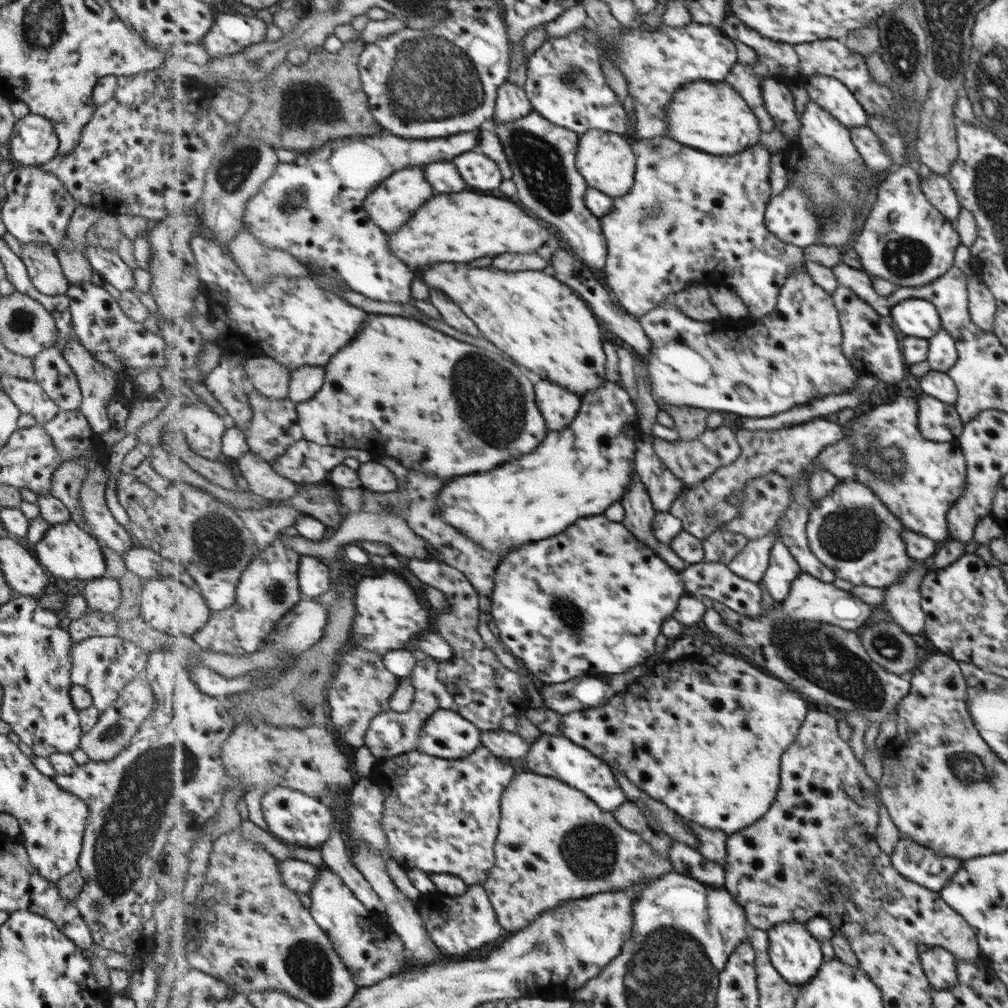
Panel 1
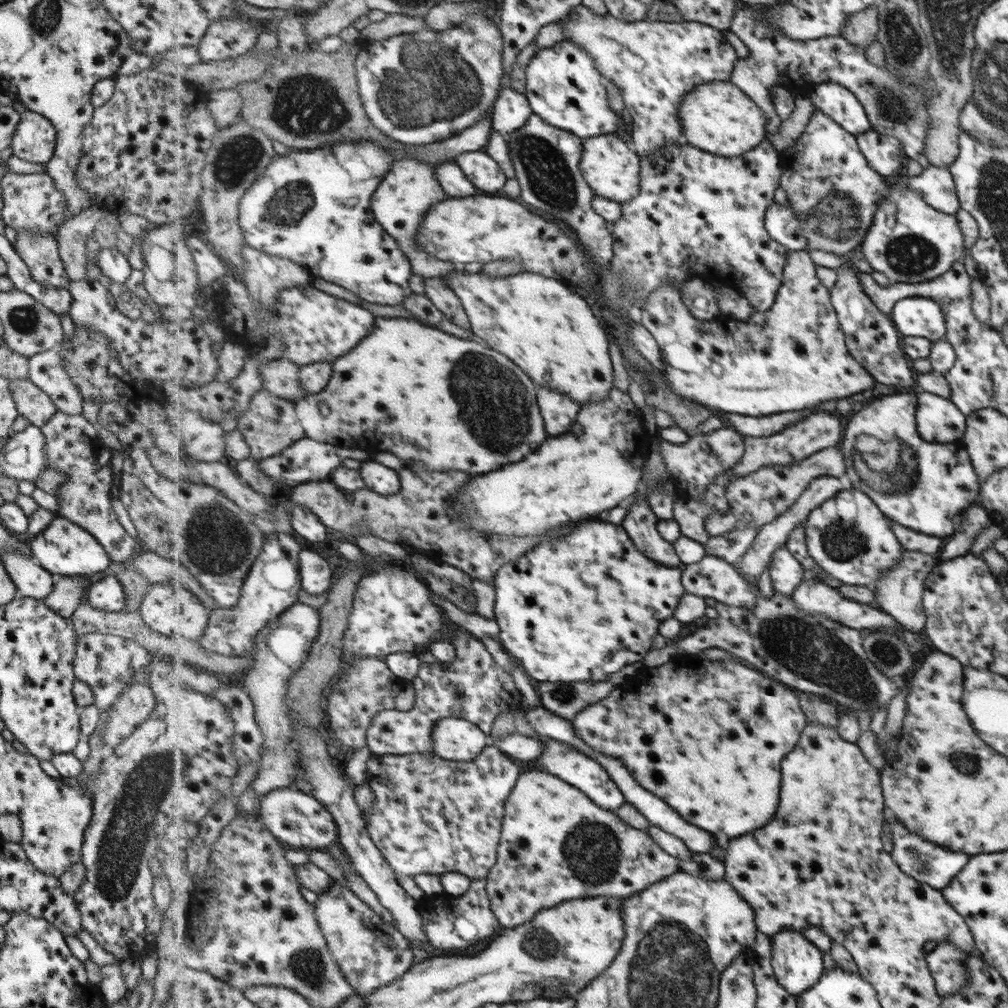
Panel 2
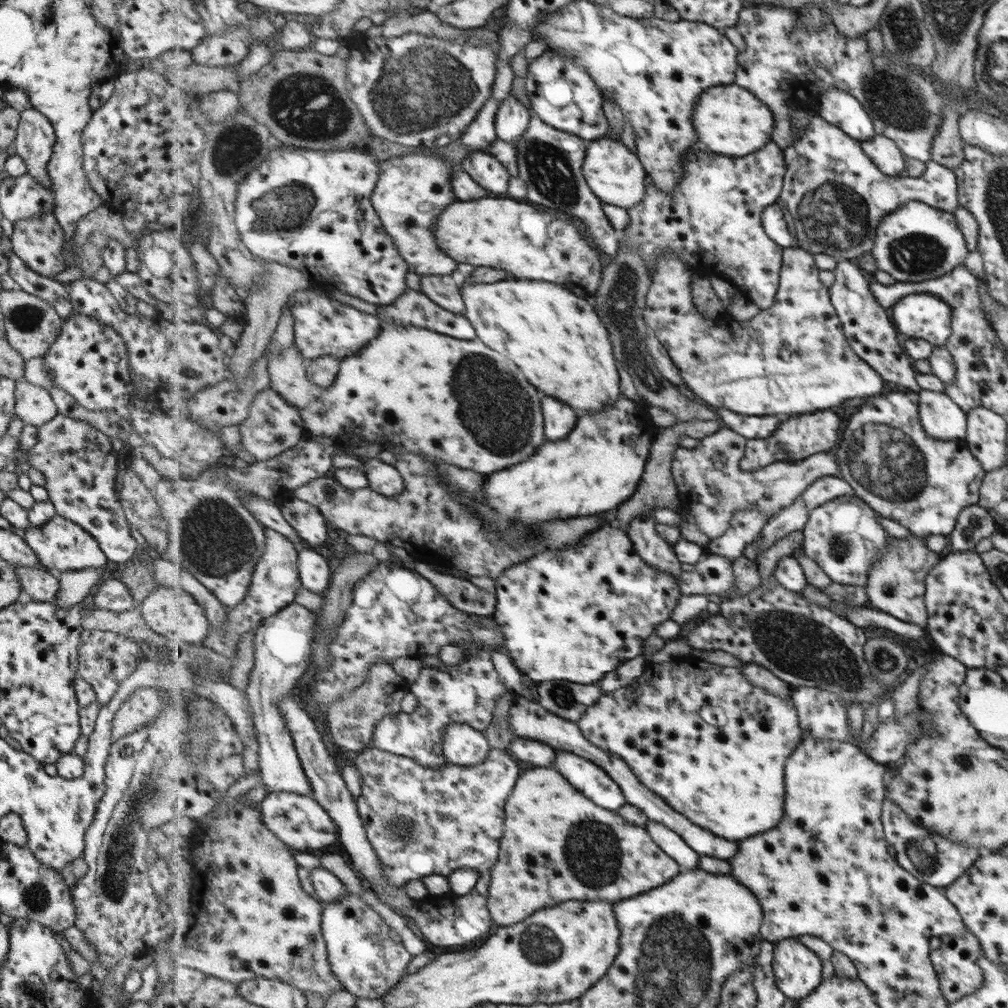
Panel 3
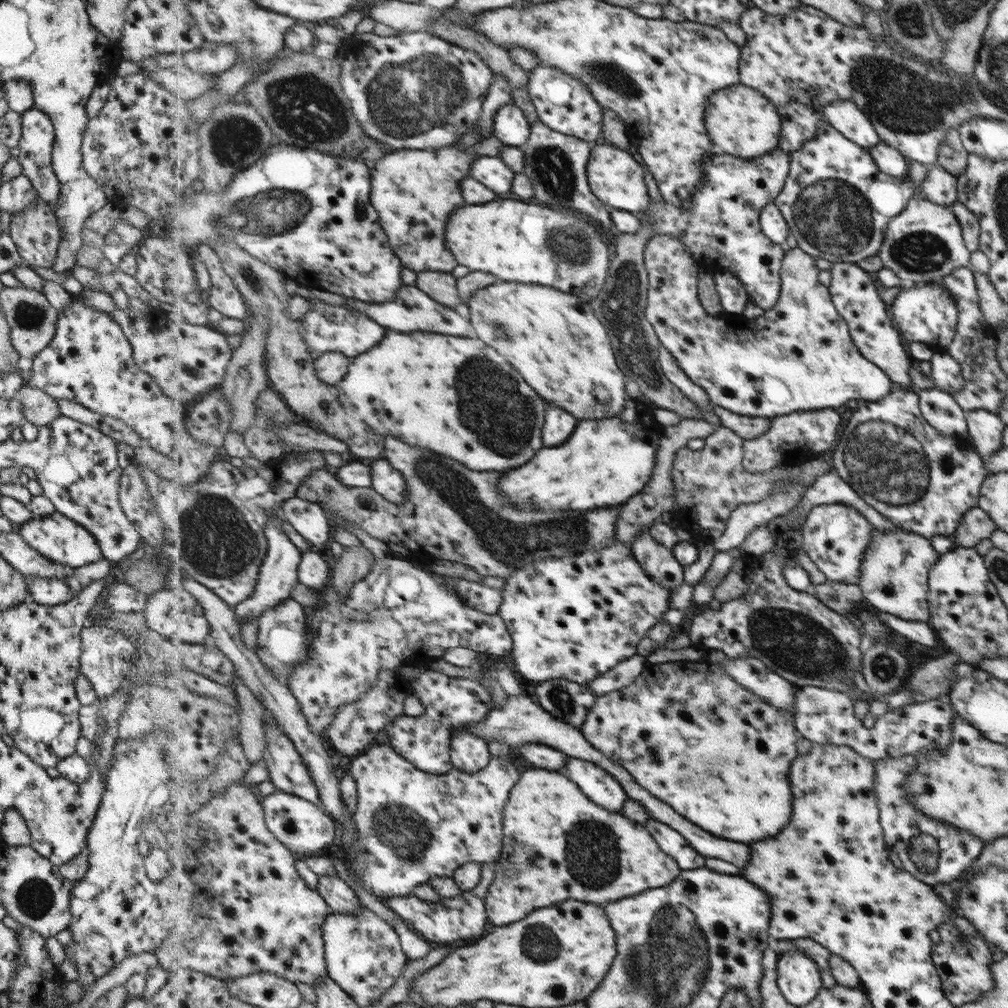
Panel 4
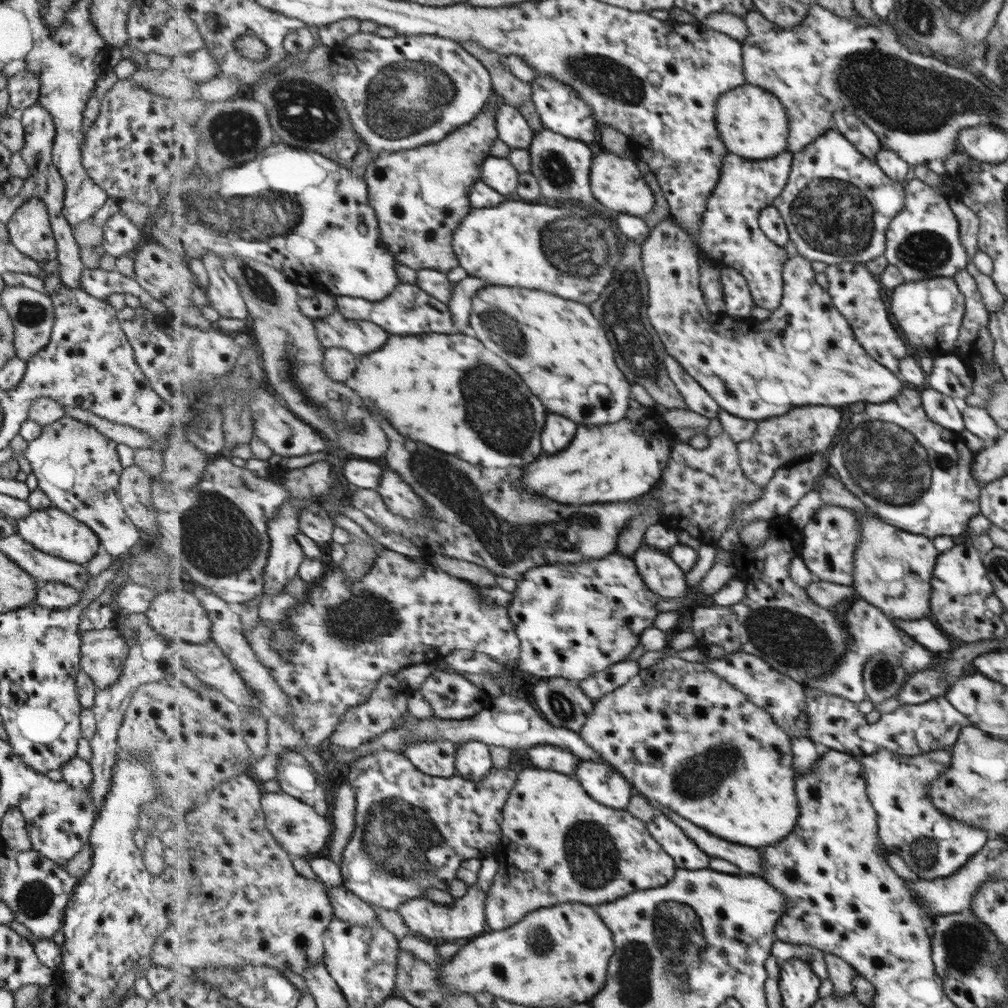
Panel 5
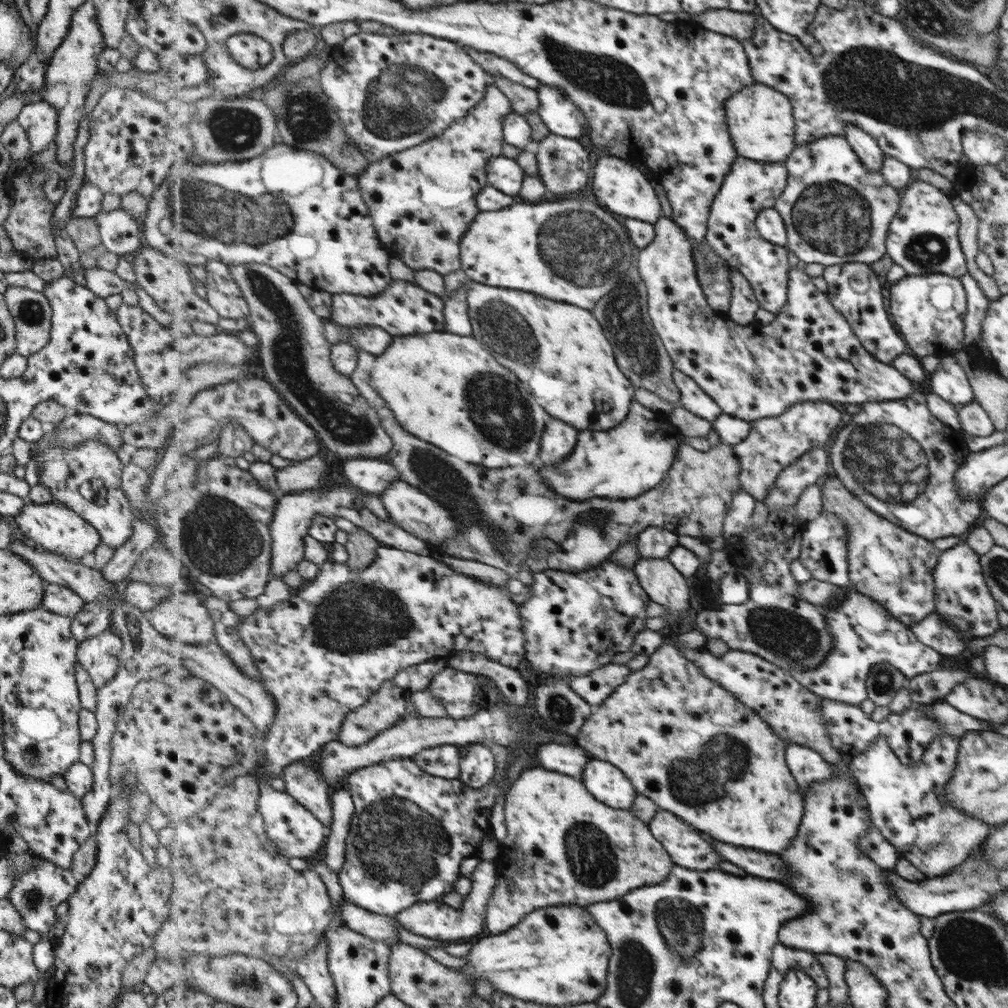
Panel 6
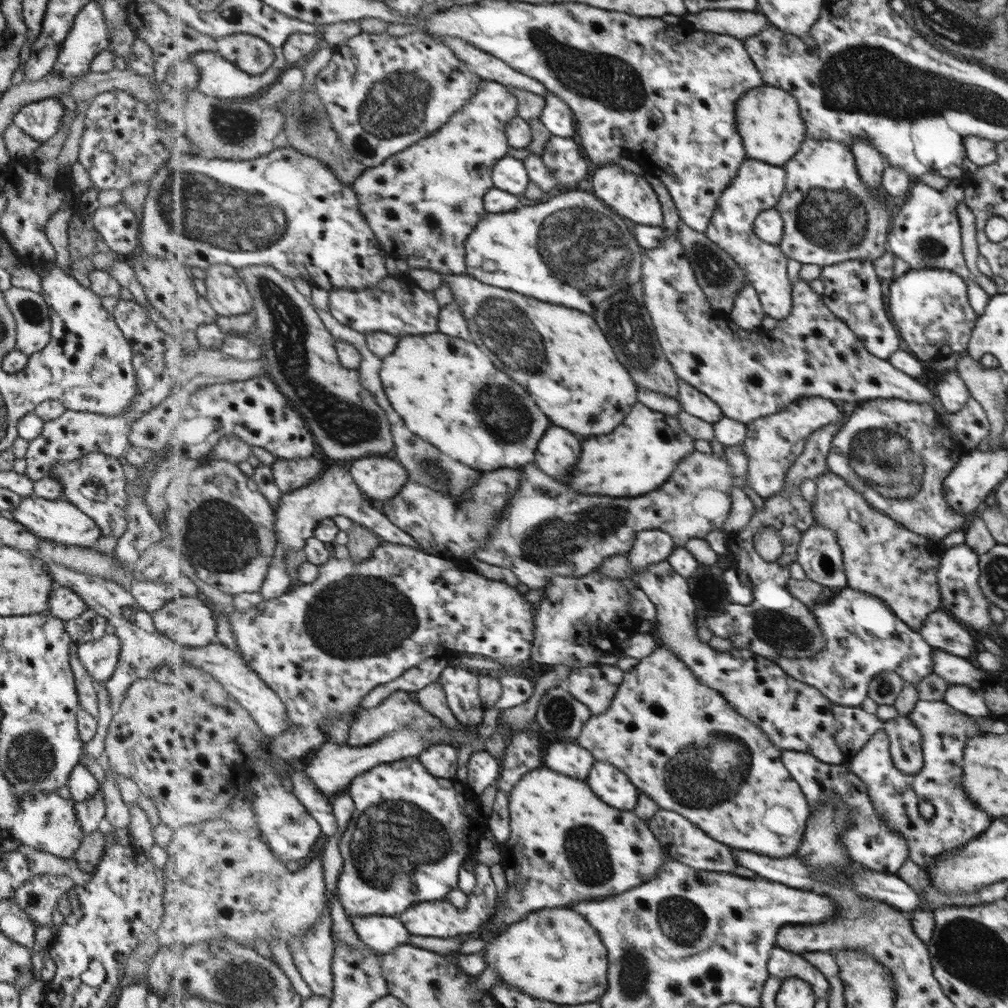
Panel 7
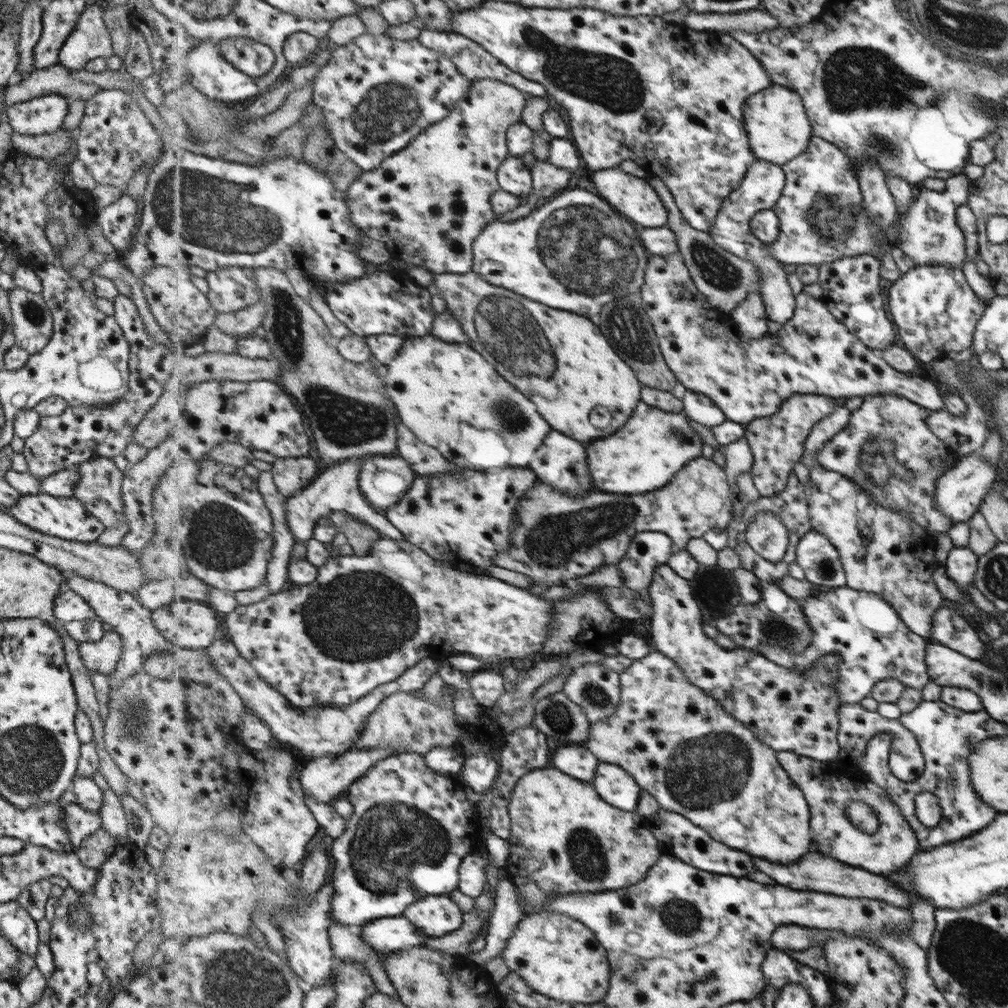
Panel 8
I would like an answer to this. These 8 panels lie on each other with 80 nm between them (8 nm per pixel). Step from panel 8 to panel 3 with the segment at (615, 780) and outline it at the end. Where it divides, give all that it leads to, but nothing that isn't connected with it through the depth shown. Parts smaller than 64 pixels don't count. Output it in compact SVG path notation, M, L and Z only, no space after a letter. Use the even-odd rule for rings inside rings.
M559 748L555 750L557 771L575 788L581 788L581 792L585 792L585 796L589 796L595 804L617 811L628 803L620 785L609 777L609 773L601 765L573 752Z

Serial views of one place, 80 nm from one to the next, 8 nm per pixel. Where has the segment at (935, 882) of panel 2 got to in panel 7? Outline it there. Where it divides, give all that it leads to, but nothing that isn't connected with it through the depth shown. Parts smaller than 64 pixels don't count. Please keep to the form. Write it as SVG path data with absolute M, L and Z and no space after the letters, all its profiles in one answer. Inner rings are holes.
M918 700L906 717L912 725L921 733L920 745L922 748L922 767L915 774L901 774L892 765L890 752L888 750L888 736L883 730L877 730L864 746L856 752L851 759L847 759L847 768L865 784L871 804L876 813L886 820L886 823L897 830L908 842L908 859L913 861L920 868L933 867L941 855L947 855L949 851L960 850L981 834L991 824L990 816L986 815L968 796L964 793L963 786L963 756L964 747L969 739L984 730L978 729L979 717L970 717L962 712L951 708L946 702ZM919 802L929 802L933 805L934 815L931 820L925 820L918 813Z

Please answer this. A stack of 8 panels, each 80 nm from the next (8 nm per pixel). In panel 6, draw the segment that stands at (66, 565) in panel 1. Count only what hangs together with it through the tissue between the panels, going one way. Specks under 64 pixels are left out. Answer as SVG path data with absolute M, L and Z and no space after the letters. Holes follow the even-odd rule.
M25 500L25 506L21 508L21 512L8 521L19 529L25 538L29 538L35 547L61 555L69 561L87 561L94 548L100 544L99 534L87 524L86 520L77 516L75 512L71 512L69 508L65 508L63 504L56 502L34 504L34 502Z

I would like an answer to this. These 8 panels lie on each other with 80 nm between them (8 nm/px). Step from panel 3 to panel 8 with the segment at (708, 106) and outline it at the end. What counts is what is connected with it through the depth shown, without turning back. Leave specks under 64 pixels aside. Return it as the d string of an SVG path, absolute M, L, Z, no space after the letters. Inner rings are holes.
M773 85L749 97L744 112L750 146L756 159L785 166L791 160L803 155L814 137L814 128L804 105L804 98L792 89Z

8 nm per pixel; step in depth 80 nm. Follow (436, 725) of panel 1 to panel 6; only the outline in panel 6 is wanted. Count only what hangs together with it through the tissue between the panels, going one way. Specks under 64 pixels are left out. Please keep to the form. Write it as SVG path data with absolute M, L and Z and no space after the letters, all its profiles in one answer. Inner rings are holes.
M490 744L473 745L463 752L460 778L465 784L481 789L495 778L497 761Z

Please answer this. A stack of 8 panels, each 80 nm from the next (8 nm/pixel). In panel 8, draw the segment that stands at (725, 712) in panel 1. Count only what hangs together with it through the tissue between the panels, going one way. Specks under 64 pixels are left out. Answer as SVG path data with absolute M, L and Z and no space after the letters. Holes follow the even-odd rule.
M653 650L649 656L633 661L633 664L620 674L620 681L622 684L622 699L617 714L607 720L592 724L590 737L585 742L585 746L592 750L595 756L598 756L603 762L621 765L631 773L631 776L635 778L637 784L643 790L648 790L657 798L663 809L675 811L686 816L691 822L704 828L713 838L729 844L731 848L745 850L745 852L749 852L753 856L767 858L771 862L779 863L798 862L798 860L801 860L806 854L811 852L812 843L814 842L811 825L812 811L804 792L782 767L777 756L777 750L761 742L756 737L756 733L747 724L743 724L740 720L729 714L716 698L709 696L708 692L705 692L697 685L691 684L688 681L688 676L675 664L675 661L671 660L663 652Z

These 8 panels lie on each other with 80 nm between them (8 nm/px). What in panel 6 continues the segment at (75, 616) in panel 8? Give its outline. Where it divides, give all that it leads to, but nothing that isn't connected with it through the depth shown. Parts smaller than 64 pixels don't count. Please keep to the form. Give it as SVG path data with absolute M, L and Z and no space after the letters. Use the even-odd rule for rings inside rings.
M51 583L43 585L40 606L45 611L54 612L59 616L72 617L80 611L84 603L80 596L64 586Z

